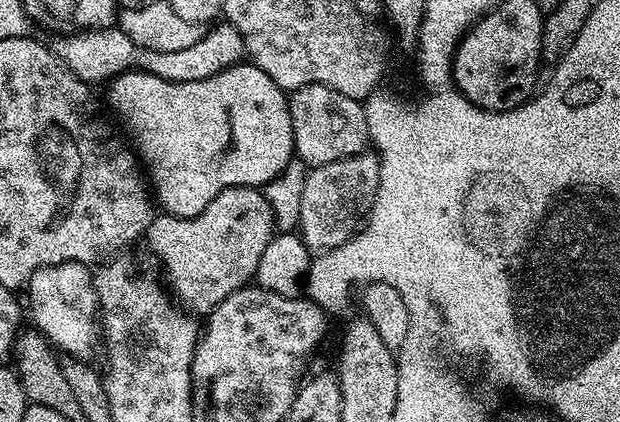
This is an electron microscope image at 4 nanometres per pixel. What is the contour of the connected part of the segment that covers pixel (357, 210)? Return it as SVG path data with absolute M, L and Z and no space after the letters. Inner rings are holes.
M363 151L336 163L313 166L307 172L296 228L307 249L315 254L325 253L354 236L374 205L380 187L381 162L377 152Z

